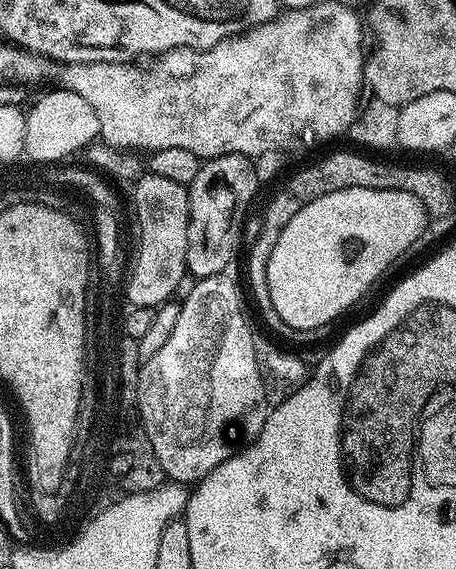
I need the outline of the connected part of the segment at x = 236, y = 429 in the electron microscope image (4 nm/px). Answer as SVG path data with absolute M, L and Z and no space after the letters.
M230 273L197 280L188 299L181 302L180 317L164 349L141 364L138 373L138 411L146 440L151 443L167 480L197 484L220 465L243 441L257 437L272 410L260 369L256 365L255 332L242 312L242 295Z

